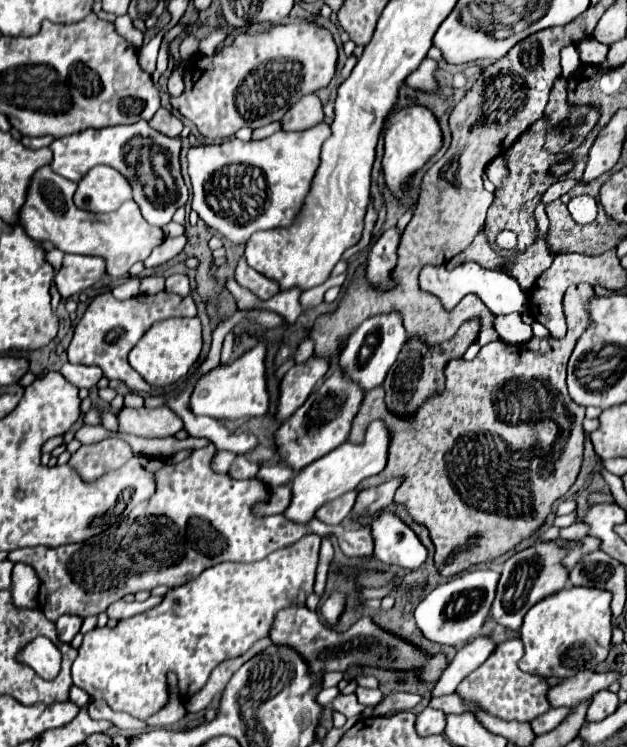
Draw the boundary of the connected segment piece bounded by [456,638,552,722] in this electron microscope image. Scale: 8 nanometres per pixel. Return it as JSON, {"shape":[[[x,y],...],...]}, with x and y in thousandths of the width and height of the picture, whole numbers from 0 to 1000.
{"shape":[[[810,854],[791,865],[781,881],[762,894],[762,900],[746,902],[737,910],[737,918],[727,921],[727,929],[740,940],[759,942],[766,950],[797,961],[797,964],[826,964],[848,967],[852,961],[874,953],[880,945],[874,940],[874,924],[880,921],[868,905],[848,905],[826,894],[829,881],[836,878],[836,862],[829,854]]]}

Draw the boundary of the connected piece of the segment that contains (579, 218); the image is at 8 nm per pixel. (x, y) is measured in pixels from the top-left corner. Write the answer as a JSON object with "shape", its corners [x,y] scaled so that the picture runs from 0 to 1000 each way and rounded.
{"shape":[[[935,260],[919,262],[906,272],[906,281],[919,299],[939,300],[952,289],[952,269]]]}

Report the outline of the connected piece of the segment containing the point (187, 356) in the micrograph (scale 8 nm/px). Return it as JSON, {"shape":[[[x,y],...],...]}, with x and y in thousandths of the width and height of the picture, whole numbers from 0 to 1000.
{"shape":[[[268,426],[249,431],[211,466],[204,485],[239,517],[278,517],[293,509],[303,490],[316,482],[322,469],[322,434],[319,426]]]}

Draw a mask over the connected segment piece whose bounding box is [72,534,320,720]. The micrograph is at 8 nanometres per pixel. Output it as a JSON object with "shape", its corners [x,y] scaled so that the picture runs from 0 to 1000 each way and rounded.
{"shape":[[[491,715],[411,752],[344,755],[325,763],[325,768],[319,768],[313,776],[268,790],[252,811],[211,827],[191,830],[182,841],[166,838],[144,843],[140,849],[134,849],[124,881],[115,889],[118,918],[137,924],[150,937],[166,937],[179,950],[204,953],[214,961],[233,964],[265,945],[265,902],[278,900],[284,905],[287,934],[303,937],[325,921],[335,900],[351,886],[396,873],[411,857],[431,851],[431,841],[447,817],[488,809],[488,801],[501,795],[507,736],[510,718]]]}

